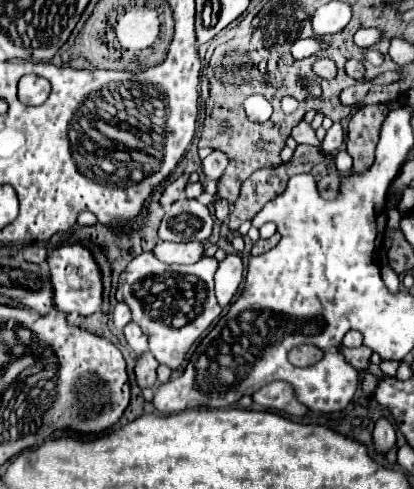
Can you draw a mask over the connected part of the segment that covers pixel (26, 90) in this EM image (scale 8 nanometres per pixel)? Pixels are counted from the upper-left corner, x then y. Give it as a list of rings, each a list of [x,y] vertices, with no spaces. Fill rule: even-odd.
[[[25,75],[19,81],[19,101],[25,105],[41,105],[49,97],[51,85],[43,77]]]

